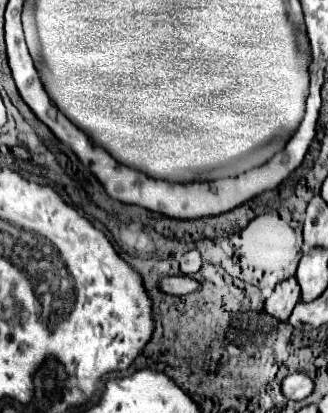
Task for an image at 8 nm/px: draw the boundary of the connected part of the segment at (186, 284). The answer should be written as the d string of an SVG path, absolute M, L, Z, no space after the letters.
M162 277L158 285L160 285L160 291L170 295L186 295L196 291L196 281L190 277Z

